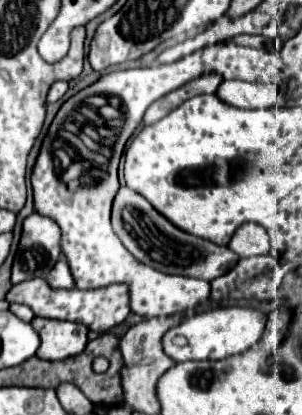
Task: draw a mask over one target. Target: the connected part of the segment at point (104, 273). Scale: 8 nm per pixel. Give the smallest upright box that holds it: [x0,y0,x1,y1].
[32,41,282,317]

